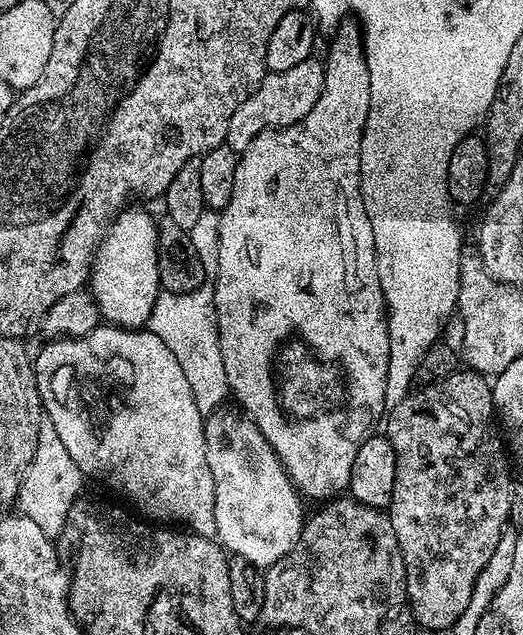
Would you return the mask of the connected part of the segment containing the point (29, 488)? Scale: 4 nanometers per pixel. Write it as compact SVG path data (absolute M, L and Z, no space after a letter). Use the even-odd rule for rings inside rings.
M47 420L41 422L36 455L24 471L24 480L18 495L19 513L34 520L34 524L38 524L38 528L42 528L48 538L59 539L70 508L81 497L80 485L83 482L86 482L85 475L81 474L78 464L74 464L70 452L66 452L62 440L58 440L58 432L52 430L52 423Z

